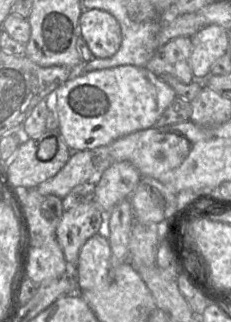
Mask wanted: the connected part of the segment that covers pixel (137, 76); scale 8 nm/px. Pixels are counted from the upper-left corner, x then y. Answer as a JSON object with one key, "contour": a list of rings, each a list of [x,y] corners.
{"contour":[[[122,65],[74,77],[58,87],[45,101],[57,118],[58,131],[69,148],[83,151],[154,127],[176,98],[174,89],[146,67]]]}

